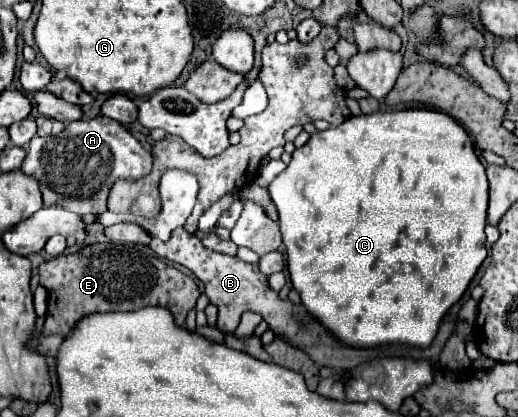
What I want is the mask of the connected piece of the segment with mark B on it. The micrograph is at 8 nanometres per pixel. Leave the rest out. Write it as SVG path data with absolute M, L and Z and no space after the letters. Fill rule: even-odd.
M176 229L168 241L158 241L152 239L148 245L158 257L180 263L188 267L202 283L204 283L204 293L208 295L210 303L218 307L218 329L224 333L234 333L240 321L240 315L244 311L254 311L262 315L262 319L268 323L268 327L274 331L276 337L288 341L292 347L300 347L306 351L312 361L320 367L334 367L334 369L344 369L350 371L368 359L376 357L376 349L356 349L340 343L320 321L312 319L308 315L306 307L302 303L294 305L290 299L280 299L278 291L270 289L268 277L258 269L258 263L244 263L238 257L228 257L216 251L206 249L196 235L186 233L184 229Z

